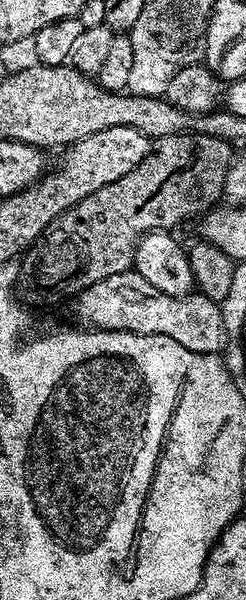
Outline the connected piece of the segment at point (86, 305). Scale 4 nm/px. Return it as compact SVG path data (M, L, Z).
M135 271L111 275L76 298L77 317L82 326L93 329L123 329L126 333L154 333L179 342L192 353L220 354L227 344L222 306L204 295L172 297L151 287Z

